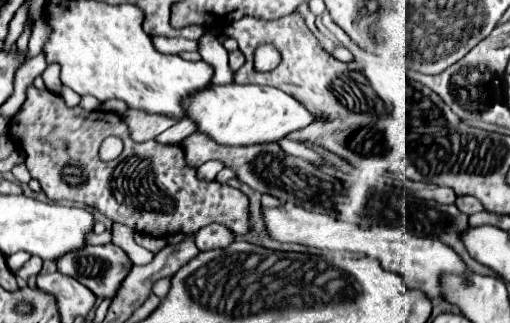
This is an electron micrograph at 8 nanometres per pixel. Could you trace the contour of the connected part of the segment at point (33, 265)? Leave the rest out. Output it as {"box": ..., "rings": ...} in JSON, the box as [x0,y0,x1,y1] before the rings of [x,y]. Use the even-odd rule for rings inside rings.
{"box":[18,256,42,280],"rings":[[[32,256],[32,258],[24,264],[24,268],[18,272],[18,276],[24,278],[24,280],[28,280],[30,276],[38,276],[40,270],[42,270],[42,260],[36,258],[36,256]]]}

